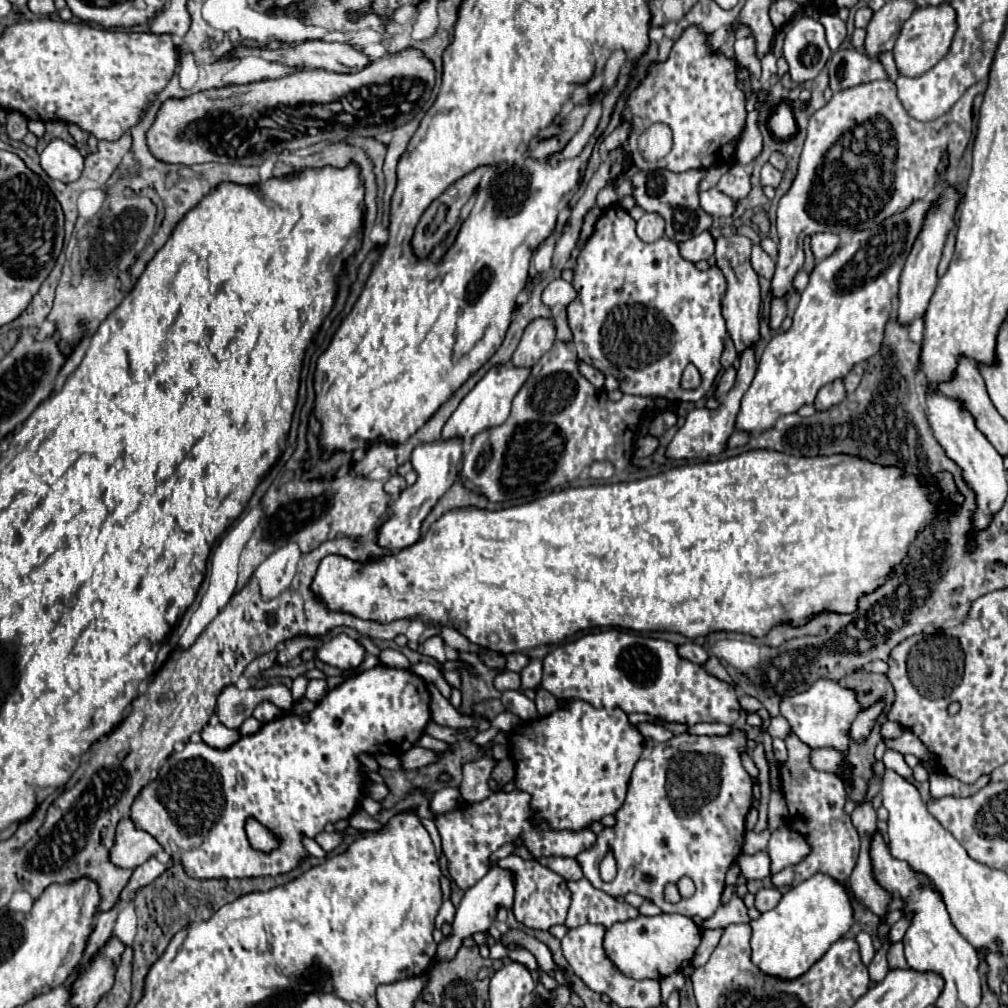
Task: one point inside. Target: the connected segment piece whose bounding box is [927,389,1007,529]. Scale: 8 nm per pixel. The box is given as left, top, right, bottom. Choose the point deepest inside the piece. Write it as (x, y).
(953, 427)

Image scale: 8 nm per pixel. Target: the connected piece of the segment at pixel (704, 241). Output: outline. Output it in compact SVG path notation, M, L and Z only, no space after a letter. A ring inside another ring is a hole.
M709 231L689 239L689 241L683 241L679 243L679 253L683 259L691 261L691 263L697 263L701 259L709 259L715 251L715 239L711 237Z

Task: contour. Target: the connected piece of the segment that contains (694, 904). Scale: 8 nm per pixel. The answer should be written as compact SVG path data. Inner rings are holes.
M735 731L735 733L729 735L729 737L677 735L677 737L673 737L673 739L667 741L667 743L657 743L655 747L645 749L643 755L641 755L641 759L639 759L637 765L633 767L625 803L623 803L623 807L615 813L617 823L615 823L613 827L605 827L605 829L597 835L595 845L589 847L589 849L585 849L585 851L581 851L581 853L575 857L575 861L577 861L577 863L581 865L581 869L583 869L583 875L593 883L593 887L597 887L597 889L601 889L601 891L605 891L607 895L613 895L613 897L617 897L617 895L623 897L623 895L627 895L629 891L633 891L633 893L637 893L637 895L641 895L641 897L653 901L653 903L655 903L661 911L665 911L665 913L681 913L681 915L691 917L691 919L695 919L695 917L699 917L699 919L711 917L711 915L715 913L715 909L721 905L721 893L723 893L723 887L725 887L725 873L727 873L727 869L737 861L737 857L739 857L739 853L741 853L743 835L745 835L745 817L747 817L747 813L749 813L749 809L751 809L751 797L753 797L751 787L753 787L753 785L751 785L749 773L747 773L747 771L743 769L743 765L741 765L741 751L745 751L745 741L747 741L747 737L745 737L745 733L741 733L741 731ZM609 847L613 849L613 857L615 857L615 861L617 861L617 877L615 877L613 883L605 883L605 881L601 881L601 877L599 877L599 863L603 861L603 857L605 857L605 853L609 851ZM645 875L649 875L651 881L645 881ZM681 877L689 877L689 879L695 883L695 895L693 895L693 899L683 899L681 903L671 905L671 903L667 903L667 901L663 899L663 889L665 889L667 883L675 883L675 881L679 881Z

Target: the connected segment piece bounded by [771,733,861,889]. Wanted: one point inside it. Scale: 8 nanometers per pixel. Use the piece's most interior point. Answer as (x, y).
(815, 799)

